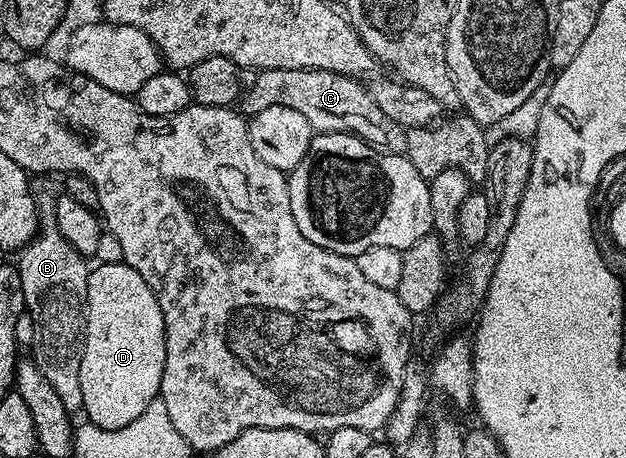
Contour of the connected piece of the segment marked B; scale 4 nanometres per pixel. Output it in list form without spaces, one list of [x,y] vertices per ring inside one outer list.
[[[48,216],[39,223],[38,236],[19,251],[20,272],[19,293],[24,294],[28,305],[26,317],[32,321],[34,336],[30,343],[31,361],[50,380],[50,388],[58,392],[62,404],[69,412],[83,411],[82,388],[78,384],[80,351],[82,349],[82,331],[86,303],[84,297],[88,291],[88,275],[85,255],[79,254],[58,232],[55,217]]]

